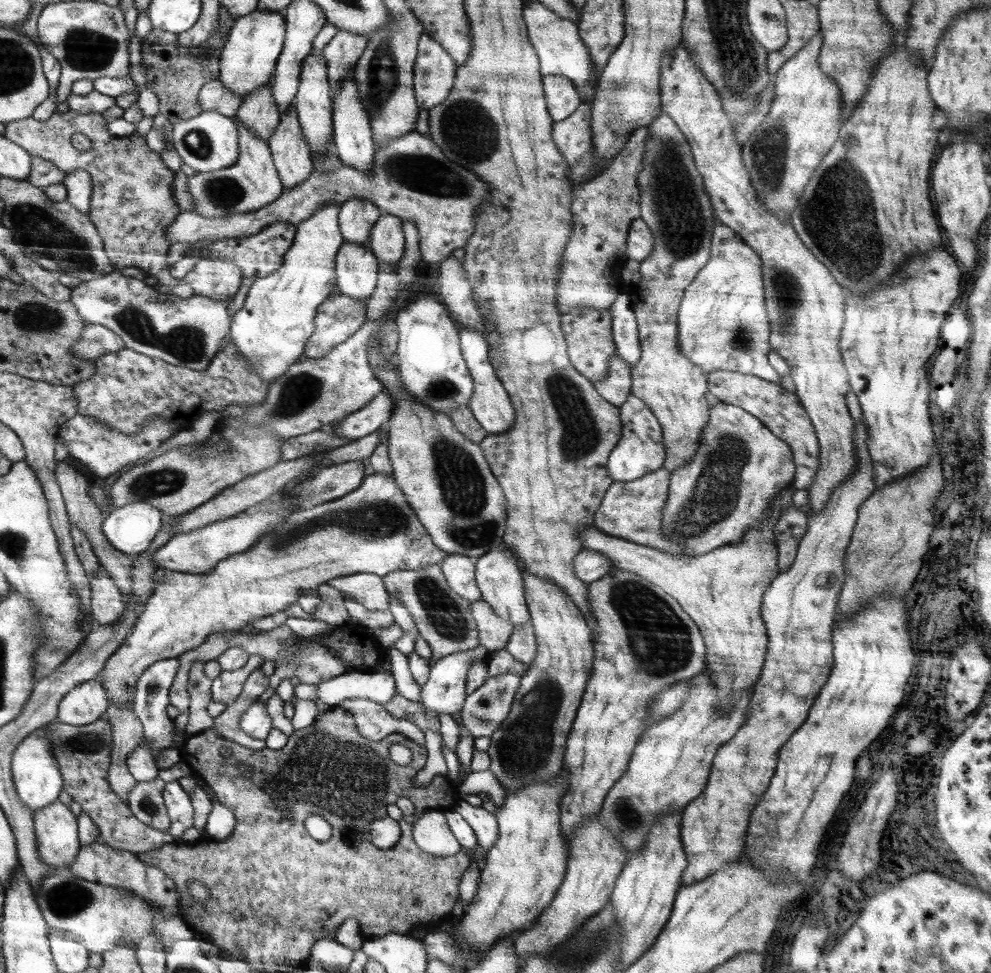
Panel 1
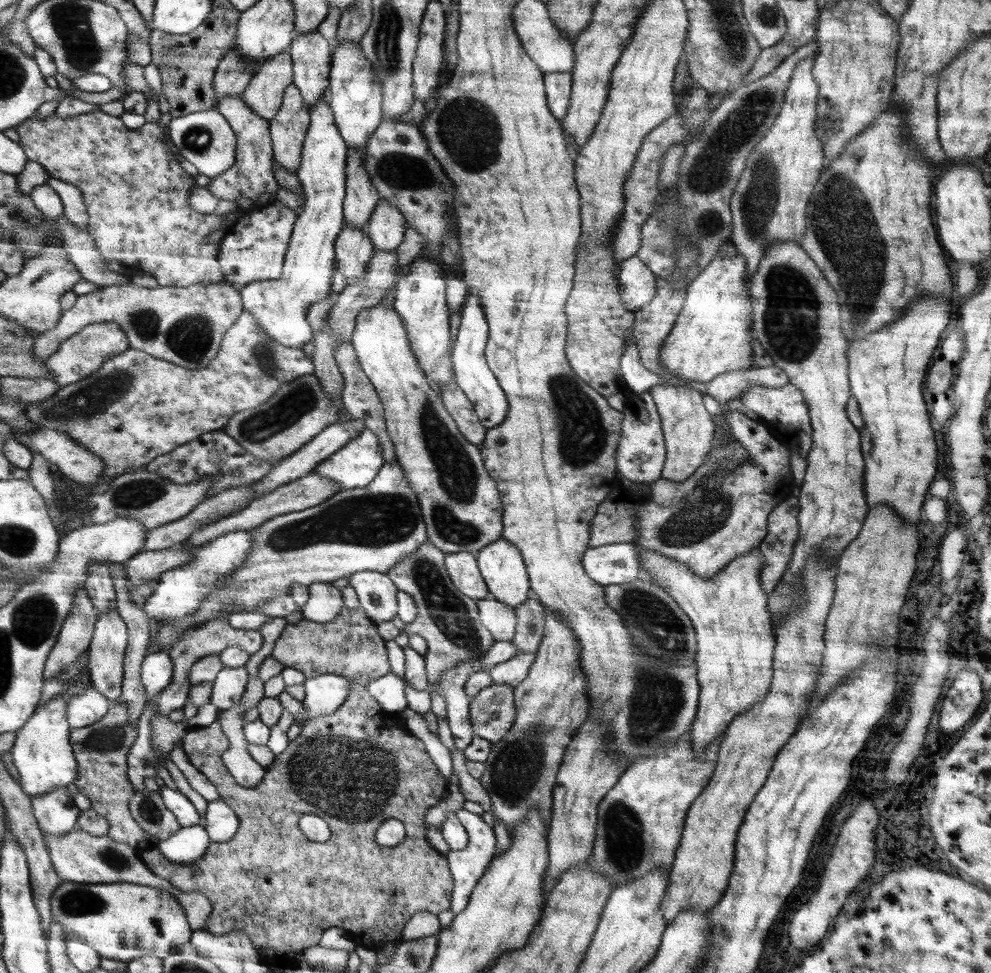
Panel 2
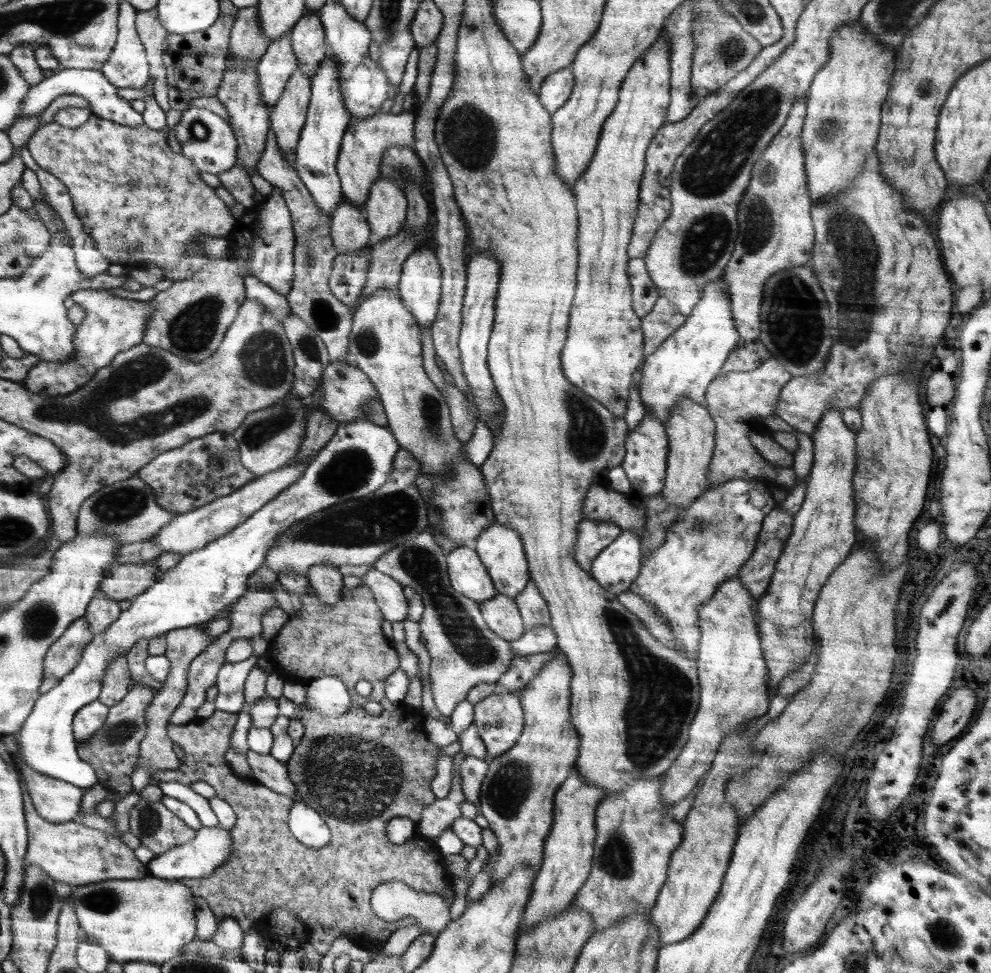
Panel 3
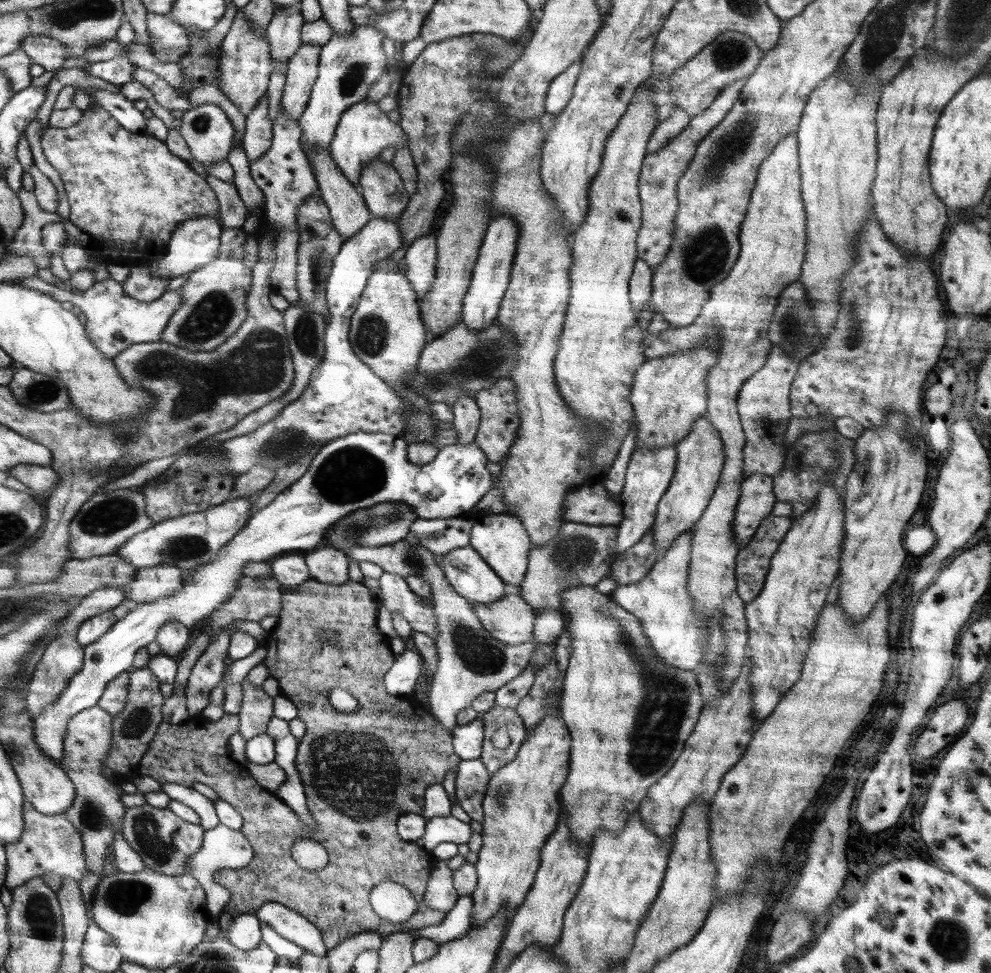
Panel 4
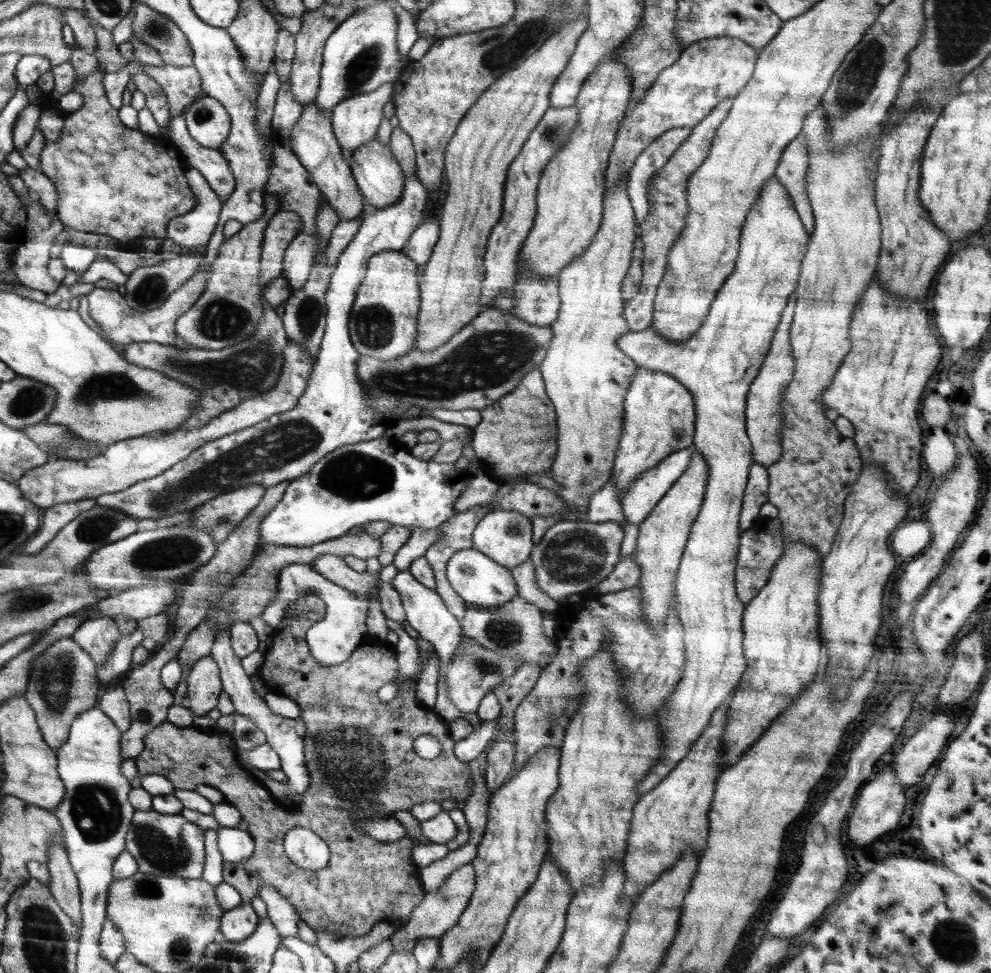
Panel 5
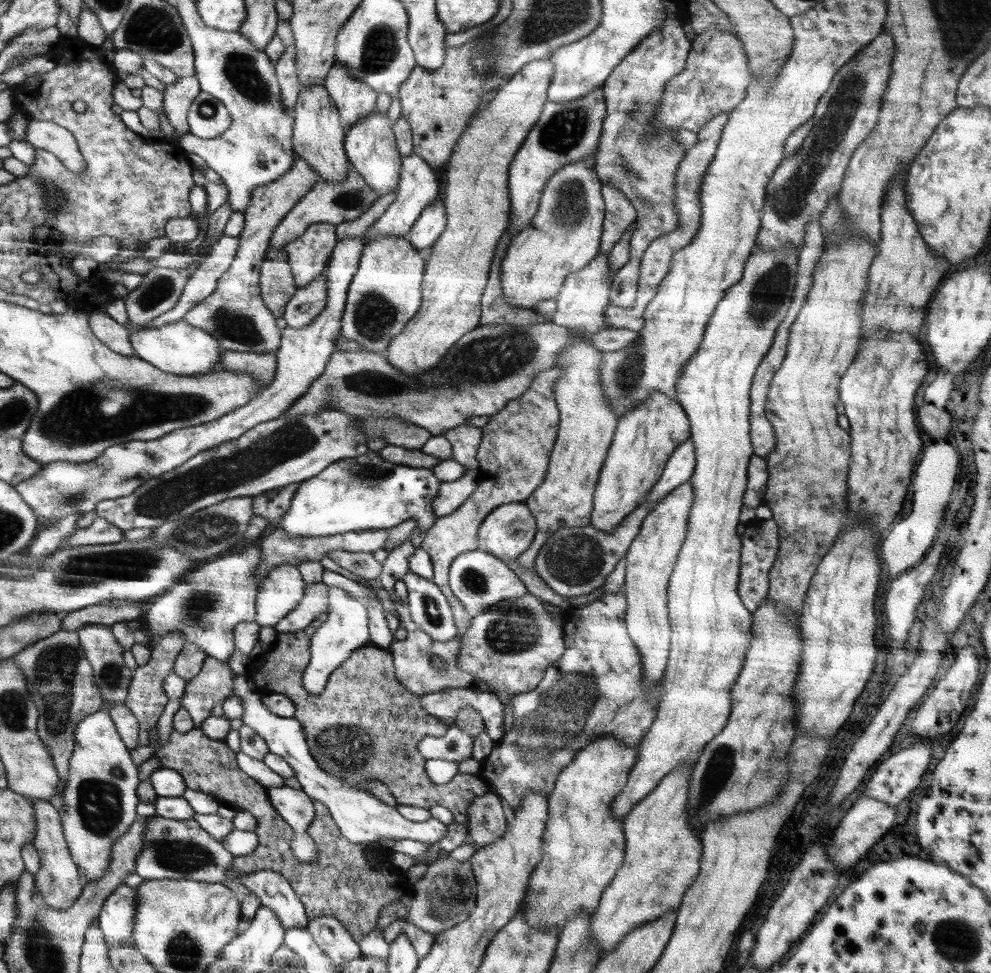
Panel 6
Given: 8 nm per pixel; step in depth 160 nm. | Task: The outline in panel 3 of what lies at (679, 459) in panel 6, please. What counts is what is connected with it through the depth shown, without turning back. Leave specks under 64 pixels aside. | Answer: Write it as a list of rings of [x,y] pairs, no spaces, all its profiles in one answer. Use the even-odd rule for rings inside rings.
[[[646,412],[640,425],[630,430],[625,440],[625,455],[621,464],[631,484],[626,494],[632,506],[647,510],[649,500],[661,494],[666,478],[667,458],[669,453],[669,440],[667,439],[664,424],[658,418]],[[623,529],[620,536],[611,542],[592,561],[591,574],[604,590],[617,595],[620,592],[629,590],[633,580],[640,574],[641,563],[641,538],[638,533]]]

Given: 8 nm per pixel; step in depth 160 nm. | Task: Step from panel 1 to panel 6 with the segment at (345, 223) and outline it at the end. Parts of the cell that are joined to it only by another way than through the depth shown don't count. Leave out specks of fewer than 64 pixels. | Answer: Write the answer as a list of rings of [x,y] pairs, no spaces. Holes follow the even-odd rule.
[[[335,62],[328,71],[323,85],[337,106],[340,122],[346,132],[368,113],[377,110],[378,93],[354,78],[340,63]]]

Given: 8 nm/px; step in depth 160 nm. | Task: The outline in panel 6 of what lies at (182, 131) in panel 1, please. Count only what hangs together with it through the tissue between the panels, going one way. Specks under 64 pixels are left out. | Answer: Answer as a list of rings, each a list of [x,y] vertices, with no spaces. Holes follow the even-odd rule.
[[[201,90],[191,102],[187,121],[190,134],[194,137],[213,139],[228,130],[232,117],[219,98]]]

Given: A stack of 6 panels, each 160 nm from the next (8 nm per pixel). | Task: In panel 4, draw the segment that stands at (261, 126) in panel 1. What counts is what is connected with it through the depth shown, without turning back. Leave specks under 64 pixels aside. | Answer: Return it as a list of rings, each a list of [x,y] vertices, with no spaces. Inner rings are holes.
[[[300,2],[284,8],[278,8],[265,30],[271,51],[273,73],[283,71],[296,50],[303,43],[300,39],[300,29],[304,24]]]

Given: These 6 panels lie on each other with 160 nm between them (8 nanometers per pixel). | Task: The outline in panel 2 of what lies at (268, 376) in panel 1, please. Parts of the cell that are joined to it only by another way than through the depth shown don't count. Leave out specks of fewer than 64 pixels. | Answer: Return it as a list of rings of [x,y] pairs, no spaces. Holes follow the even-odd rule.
[[[328,94],[319,98],[309,110],[309,121],[303,142],[302,162],[297,170],[305,203],[302,213],[294,222],[283,271],[277,280],[250,282],[240,290],[243,310],[252,313],[267,337],[295,349],[300,349],[313,338],[314,330],[306,320],[308,306],[324,300],[332,293],[333,268],[336,264],[334,243],[346,227],[343,200],[349,148],[336,126]]]

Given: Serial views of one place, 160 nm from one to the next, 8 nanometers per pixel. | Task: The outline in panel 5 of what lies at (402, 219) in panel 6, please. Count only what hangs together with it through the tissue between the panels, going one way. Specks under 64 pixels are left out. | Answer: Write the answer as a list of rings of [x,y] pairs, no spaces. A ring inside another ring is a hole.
[[[417,174],[405,178],[402,198],[364,219],[356,236],[340,255],[324,295],[327,321],[320,350],[306,390],[292,410],[274,414],[252,427],[207,442],[159,476],[140,481],[120,492],[103,494],[96,499],[96,504],[121,510],[138,520],[164,518],[193,510],[241,486],[261,484],[267,488],[304,476],[326,454],[344,445],[380,438],[400,419],[417,420],[430,416],[441,422],[475,428],[481,420],[481,412],[476,409],[421,410],[415,406],[410,408],[407,404],[407,410],[401,410],[399,416],[383,416],[371,407],[371,398],[356,374],[356,363],[361,354],[353,347],[348,319],[356,292],[364,282],[368,259],[386,249],[401,250],[422,222],[422,211],[428,201],[426,195],[428,192],[422,182],[418,182]]]

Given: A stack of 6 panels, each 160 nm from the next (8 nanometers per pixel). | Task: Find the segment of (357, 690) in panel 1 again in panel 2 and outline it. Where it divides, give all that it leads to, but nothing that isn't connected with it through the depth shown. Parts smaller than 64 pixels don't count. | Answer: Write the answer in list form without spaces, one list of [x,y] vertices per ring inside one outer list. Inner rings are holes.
[[[322,674],[304,682],[305,698],[301,702],[306,707],[309,718],[336,713],[350,694],[351,683],[336,674]],[[386,674],[366,686],[366,692],[378,702],[388,715],[406,713],[407,702],[404,696],[404,680],[396,674]]]

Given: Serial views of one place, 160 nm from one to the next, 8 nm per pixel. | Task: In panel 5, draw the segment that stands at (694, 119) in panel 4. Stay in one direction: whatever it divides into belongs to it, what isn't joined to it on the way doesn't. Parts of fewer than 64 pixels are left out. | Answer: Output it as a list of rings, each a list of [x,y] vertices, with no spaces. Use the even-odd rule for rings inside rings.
[[[727,98],[715,106],[708,116],[705,116],[691,130],[687,138],[672,157],[668,159],[666,165],[656,171],[650,178],[647,193],[649,198],[648,215],[646,221],[639,228],[638,238],[643,240],[643,278],[640,283],[640,290],[636,296],[629,298],[624,303],[623,317],[628,323],[628,330],[641,331],[651,327],[653,321],[653,302],[658,291],[658,286],[662,281],[664,273],[667,271],[667,254],[672,245],[678,240],[680,233],[684,230],[684,217],[688,215],[688,201],[686,184],[692,177],[692,173],[704,163],[713,143],[714,135],[720,123],[727,117],[732,106],[732,98]]]

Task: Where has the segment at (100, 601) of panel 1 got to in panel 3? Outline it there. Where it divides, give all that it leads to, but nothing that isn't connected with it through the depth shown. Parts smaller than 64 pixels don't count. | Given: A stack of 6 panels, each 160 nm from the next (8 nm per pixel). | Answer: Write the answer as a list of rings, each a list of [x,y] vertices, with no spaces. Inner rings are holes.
[[[124,655],[116,657],[104,673],[103,686],[98,698],[99,702],[109,708],[123,701],[134,684],[131,678],[130,664]]]

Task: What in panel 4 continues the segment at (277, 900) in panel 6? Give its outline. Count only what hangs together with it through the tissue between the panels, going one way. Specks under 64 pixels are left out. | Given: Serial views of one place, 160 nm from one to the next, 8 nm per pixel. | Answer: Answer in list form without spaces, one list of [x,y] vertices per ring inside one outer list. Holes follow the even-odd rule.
[[[265,902],[255,916],[306,951],[326,956],[323,936],[308,919],[279,902]]]

